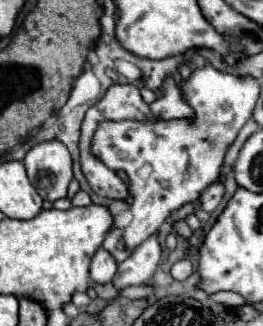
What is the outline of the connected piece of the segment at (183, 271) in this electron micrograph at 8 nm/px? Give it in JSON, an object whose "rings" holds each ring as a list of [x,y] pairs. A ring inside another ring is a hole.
{"rings":[[[179,260],[171,268],[171,274],[175,280],[187,280],[191,276],[191,272],[193,272],[193,266],[189,260]]]}

